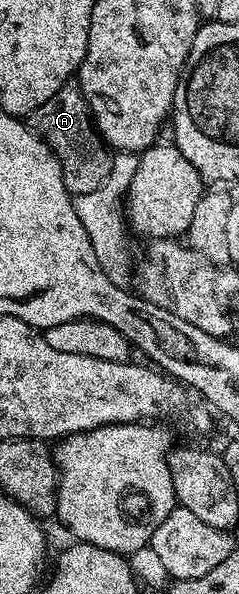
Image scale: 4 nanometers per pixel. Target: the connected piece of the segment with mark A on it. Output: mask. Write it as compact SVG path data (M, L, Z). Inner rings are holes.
M68 83L48 99L35 113L29 114L29 124L35 133L48 143L48 147L56 155L60 163L60 171L64 175L64 187L74 197L88 195L88 191L96 191L110 170L111 150L94 124L90 116L90 105L84 99L82 90L77 84Z

